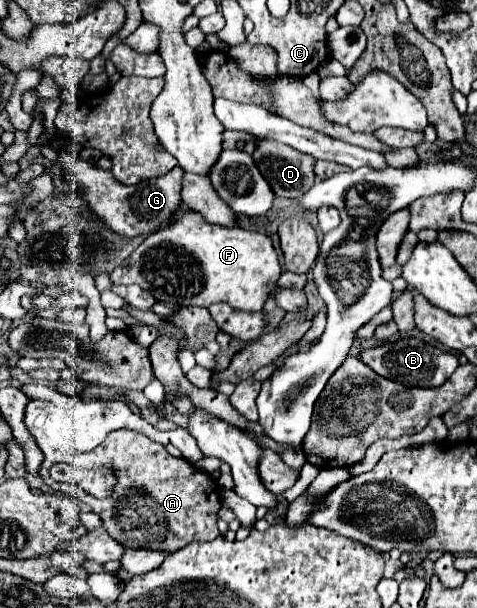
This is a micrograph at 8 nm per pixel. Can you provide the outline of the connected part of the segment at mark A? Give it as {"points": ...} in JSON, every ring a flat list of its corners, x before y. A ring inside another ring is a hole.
{"points":[[29,400,25,408,25,426,45,454,45,460,39,468,39,476,43,478,43,482,57,492,69,492,87,502,93,512,101,516,103,528,109,528,109,536,121,540,121,544,127,544,127,548,143,546,175,552,193,540,209,542,219,536,217,510,221,508,221,486,209,474,195,470,193,464,185,458,171,456,163,444,153,442,145,434,135,430,117,430,111,432,109,438,91,452,73,454,73,450,69,448,61,450,59,414,55,412,55,404,45,400],[55,462,67,462,79,468,103,466,105,462,113,462,119,476,113,496,107,500,99,500,83,492,81,488,55,482,49,476,49,468]]}

